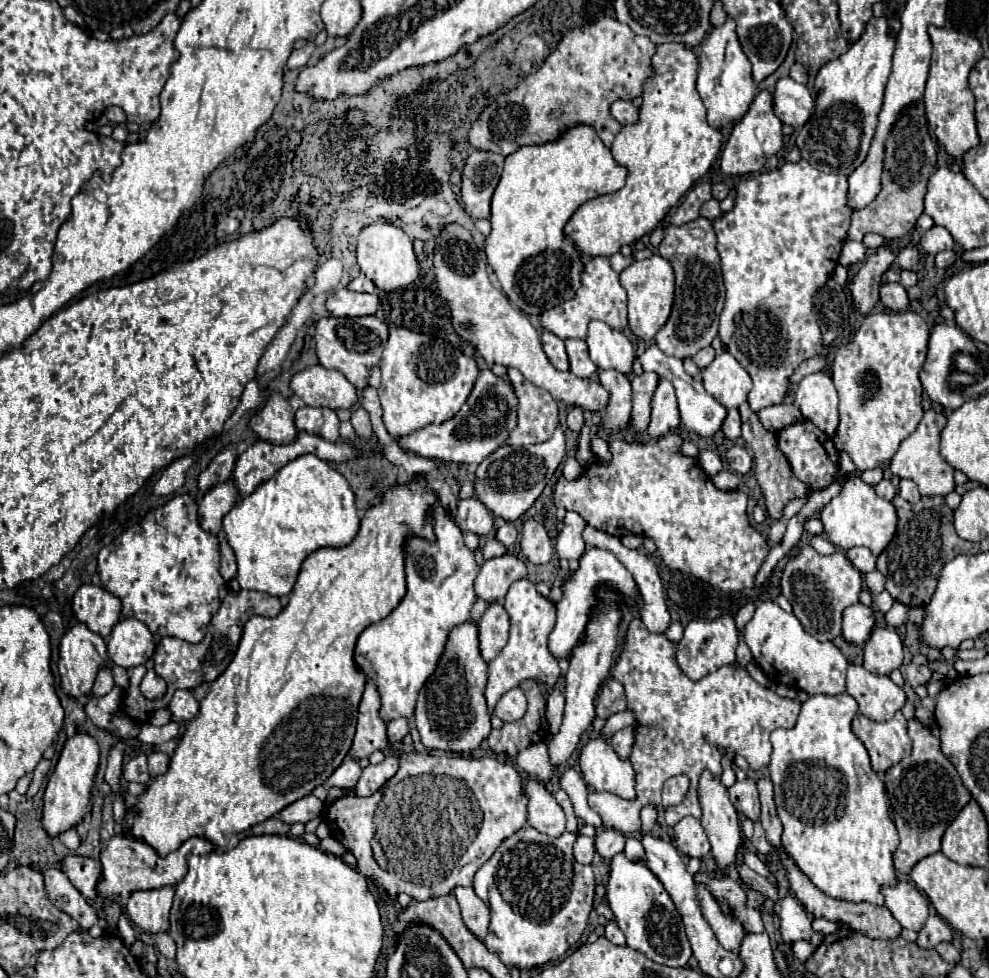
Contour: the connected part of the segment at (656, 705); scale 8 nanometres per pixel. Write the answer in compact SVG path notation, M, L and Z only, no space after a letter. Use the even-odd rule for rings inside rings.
M633 619L629 625L625 651L621 653L619 663L611 671L611 677L617 679L619 683L623 683L629 709L635 713L635 717L639 721L635 745L633 745L633 753L631 753L631 763L633 763L635 773L637 773L637 787L635 787L637 799L625 801L613 793L591 791L589 793L589 807L601 815L605 827L623 831L625 835L641 831L641 821L639 821L641 807L645 807L647 803L653 803L655 807L659 807L661 805L661 789L663 789L665 781L671 777L677 777L677 775L689 777L691 783L689 783L689 791L687 791L684 800L677 806L665 809L666 823L669 826L674 826L687 815L700 819L701 807L699 799L697 799L697 791L695 791L697 783L699 783L699 771L707 769L714 776L720 776L723 771L721 761L725 753L729 759L733 759L739 753L747 759L751 769L755 769L755 771L763 769L765 765L769 765L771 751L773 751L771 741L769 741L771 731L777 727L793 727L797 723L797 715L799 715L801 705L797 701L779 697L775 691L759 685L757 681L751 679L751 675L745 669L735 669L733 665L725 665L725 667L709 673L701 681L689 681L681 673L681 669L677 667L675 653L677 653L677 645L669 643L665 635L649 633L645 629L645 625L641 623L641 619ZM717 747L723 747L725 753L719 753Z

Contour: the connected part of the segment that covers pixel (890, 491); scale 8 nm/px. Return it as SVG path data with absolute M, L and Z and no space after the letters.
M885 471L883 479L881 479L881 481L875 485L877 495L879 495L879 497L883 497L883 499L887 499L887 501L891 501L891 499L895 497L895 493L897 493L895 483L897 483L897 479L895 479L895 477L893 477L889 471Z

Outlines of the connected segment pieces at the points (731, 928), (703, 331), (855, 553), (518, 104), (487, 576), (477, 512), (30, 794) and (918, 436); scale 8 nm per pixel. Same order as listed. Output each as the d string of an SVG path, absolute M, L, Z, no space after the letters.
M697 883L697 899L699 899L705 921L715 931L715 937L717 937L719 945L727 951L739 951L741 941L745 937L743 925L733 915L723 915L721 913L719 905L715 903L715 899L709 893L709 889L705 887L705 883Z
M699 217L681 227L667 225L665 239L659 245L659 253L673 265L677 283L671 317L665 327L655 335L655 343L665 355L687 359L693 357L699 349L711 345L713 337L717 335L719 315L725 303L725 285L721 277L717 239L711 221Z
M853 547L847 551L847 557L861 573L875 569L875 555L867 547Z
M601 17L589 25L569 29L557 47L547 55L539 71L529 73L513 91L501 93L489 103L469 131L475 149L511 155L525 145L557 141L573 125L593 125L609 149L621 125L611 117L609 107L617 99L641 95L643 81L653 73L651 57L655 43L633 33L613 17Z
M505 553L501 557L487 559L481 565L481 571L475 579L475 593L487 603L503 601L511 583L515 583L517 579L523 579L525 575L527 575L527 567L515 555Z
M475 495L469 499L459 499L455 523L461 527L461 531L473 531L477 535L487 535L493 529L493 517L489 509L485 509Z
M43 759L37 767L35 767L35 771L33 771L33 781L31 781L31 787L29 787L29 791L27 791L27 799L33 799L35 797L35 793L39 791L39 787L43 785L43 779L45 779L45 775L47 775L47 771L49 771L49 767L51 767L51 763L47 761L47 759Z
M927 411L919 423L919 427L915 429L913 435L909 435L901 447L897 449L897 453L891 459L891 473L897 475L899 479L911 479L917 483L921 495L947 495L955 489L955 481L953 481L953 469L941 459L939 455L939 433L945 427L947 419L943 413L937 411Z

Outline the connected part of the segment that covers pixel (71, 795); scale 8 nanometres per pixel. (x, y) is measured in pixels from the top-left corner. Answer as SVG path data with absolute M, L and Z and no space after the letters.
M75 733L65 741L43 797L43 825L51 837L75 827L83 819L89 805L97 763L99 763L99 745L91 735Z

